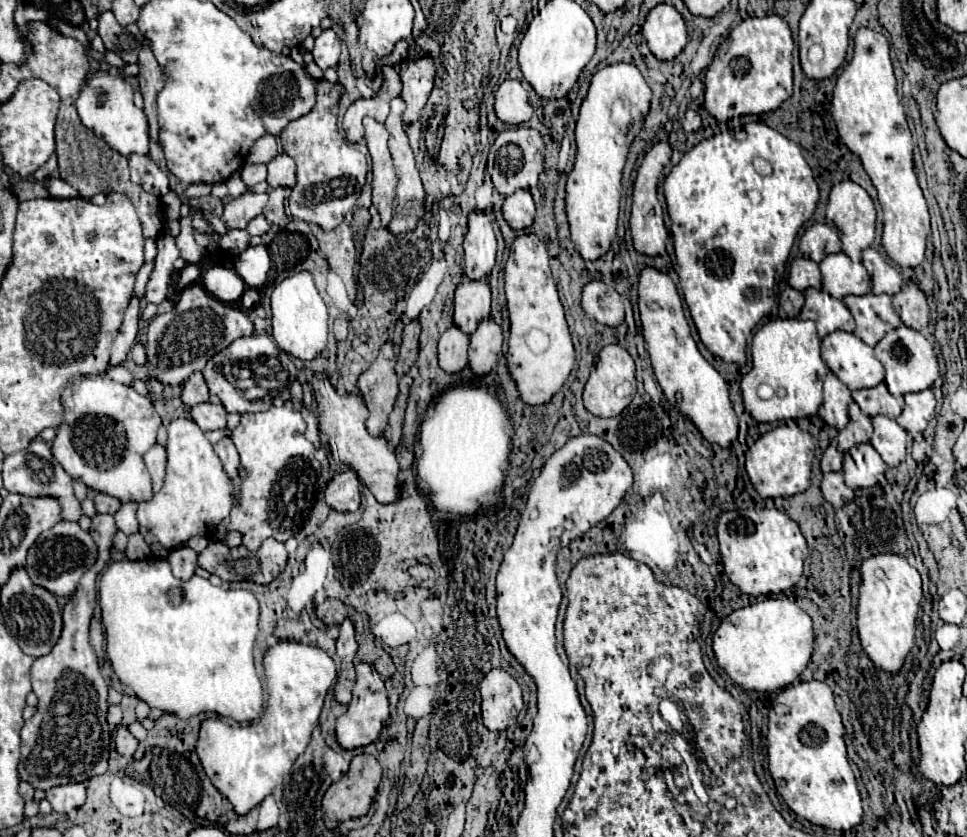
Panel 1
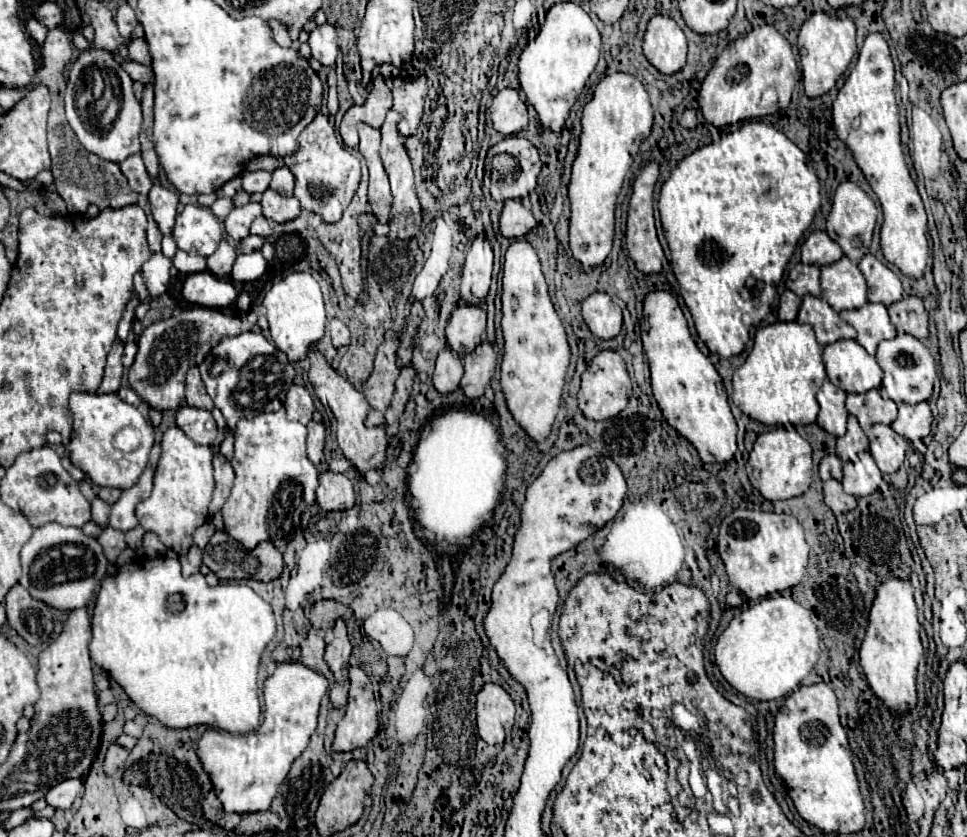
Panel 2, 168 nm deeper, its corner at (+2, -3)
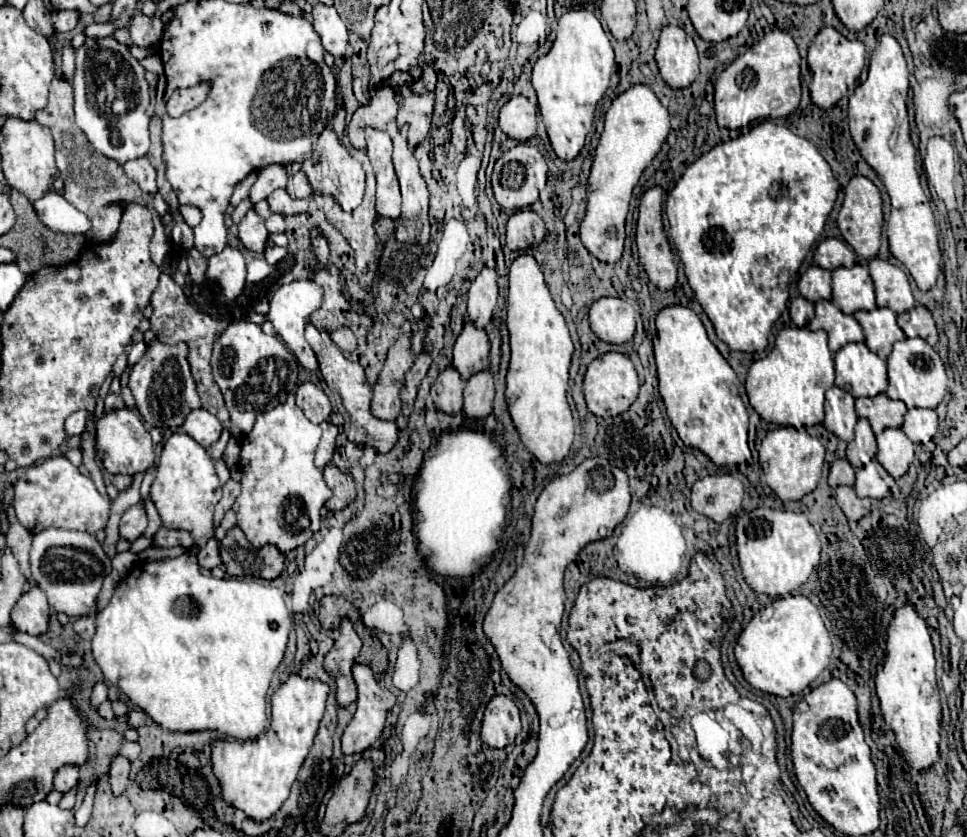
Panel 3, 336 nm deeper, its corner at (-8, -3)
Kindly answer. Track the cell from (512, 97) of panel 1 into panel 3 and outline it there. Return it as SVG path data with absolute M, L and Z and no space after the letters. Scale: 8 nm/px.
M512 96L500 110L500 128L514 140L528 140L536 134L536 106L524 96Z

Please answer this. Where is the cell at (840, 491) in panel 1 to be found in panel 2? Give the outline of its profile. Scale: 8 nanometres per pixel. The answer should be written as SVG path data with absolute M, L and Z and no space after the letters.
M828 480L824 482L824 502L832 508L834 514L844 514L844 512L850 512L854 510L856 506L856 498L846 494L842 490L842 484L836 482L836 480Z

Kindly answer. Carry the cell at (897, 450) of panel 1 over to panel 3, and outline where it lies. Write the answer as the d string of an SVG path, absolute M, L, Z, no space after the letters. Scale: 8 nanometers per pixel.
M886 428L878 434L878 460L892 478L900 478L914 460L914 444L900 428Z

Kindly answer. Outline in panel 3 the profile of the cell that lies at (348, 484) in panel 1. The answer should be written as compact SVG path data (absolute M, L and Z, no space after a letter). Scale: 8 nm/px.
M328 464L322 472L324 472L326 484L334 492L332 498L326 502L328 510L342 510L350 502L356 500L356 484L354 484L354 478L350 474L340 472L334 464Z

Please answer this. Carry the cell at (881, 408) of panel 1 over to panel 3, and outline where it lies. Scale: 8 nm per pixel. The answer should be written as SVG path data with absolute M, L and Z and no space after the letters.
M878 394L872 398L856 400L856 414L860 418L868 418L874 434L884 428L900 428L906 414L906 404L902 400L892 400L886 394Z

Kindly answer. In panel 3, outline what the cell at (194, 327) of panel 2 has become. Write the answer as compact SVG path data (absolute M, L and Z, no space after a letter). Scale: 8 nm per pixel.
M158 338L148 344L146 354L132 366L128 386L136 398L136 408L144 422L164 430L182 426L190 410L200 408L200 398L196 392L196 382L190 374L188 364L188 344L164 344Z

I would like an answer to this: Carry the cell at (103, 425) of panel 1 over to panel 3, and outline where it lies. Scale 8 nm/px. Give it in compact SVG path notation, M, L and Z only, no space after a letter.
M118 408L104 412L96 422L96 452L110 474L128 474L134 476L136 472L146 472L156 458L154 442L144 428L144 420L136 410Z

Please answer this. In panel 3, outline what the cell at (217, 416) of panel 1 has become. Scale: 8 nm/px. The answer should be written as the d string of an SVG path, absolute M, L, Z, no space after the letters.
M198 408L198 410L192 410L188 414L188 418L184 420L182 424L184 432L190 434L196 442L200 442L204 448L210 448L214 442L218 442L220 434L222 434L222 422L212 416L208 410L204 408Z

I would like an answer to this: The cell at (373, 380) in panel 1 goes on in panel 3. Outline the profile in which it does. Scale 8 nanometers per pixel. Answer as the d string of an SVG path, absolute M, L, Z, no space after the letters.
M402 326L396 344L388 350L388 358L378 376L372 396L372 414L380 420L396 420L400 414L400 388L404 386L404 374L412 368L414 356L410 354L410 326Z

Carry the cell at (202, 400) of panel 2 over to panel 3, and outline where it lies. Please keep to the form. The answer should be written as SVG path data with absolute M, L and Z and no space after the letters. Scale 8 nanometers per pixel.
M166 274L160 276L160 284L158 288L154 290L152 298L150 298L150 304L154 308L154 314L150 316L150 324L152 324L152 332L158 336L158 340L162 342L188 342L190 346L190 356L188 356L188 362L190 362L190 368L192 368L192 376L196 380L196 386L198 386L198 396L202 400L202 408L208 410L210 414L214 414L220 422L228 422L228 410L224 406L224 400L222 400L222 392L220 388L216 386L214 378L212 378L212 368L210 368L210 356L212 356L212 344L216 340L216 334L218 334L218 326L216 326L216 320L212 320L208 314L202 314L198 312L184 296L184 290Z

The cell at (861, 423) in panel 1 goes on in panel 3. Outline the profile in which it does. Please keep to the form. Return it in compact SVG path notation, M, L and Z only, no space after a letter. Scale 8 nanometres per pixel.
M860 418L855 426L855 437L847 444L846 457L854 468L864 465L864 457L872 460L877 453L877 443L874 432L870 428L870 422L866 418Z

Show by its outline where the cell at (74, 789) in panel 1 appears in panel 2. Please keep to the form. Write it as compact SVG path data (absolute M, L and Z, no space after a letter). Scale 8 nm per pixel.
M70 778L66 782L58 782L58 786L52 786L46 794L46 802L54 808L60 808L60 810L66 810L72 806L74 798L78 796L78 790L80 790L82 782L78 778Z

